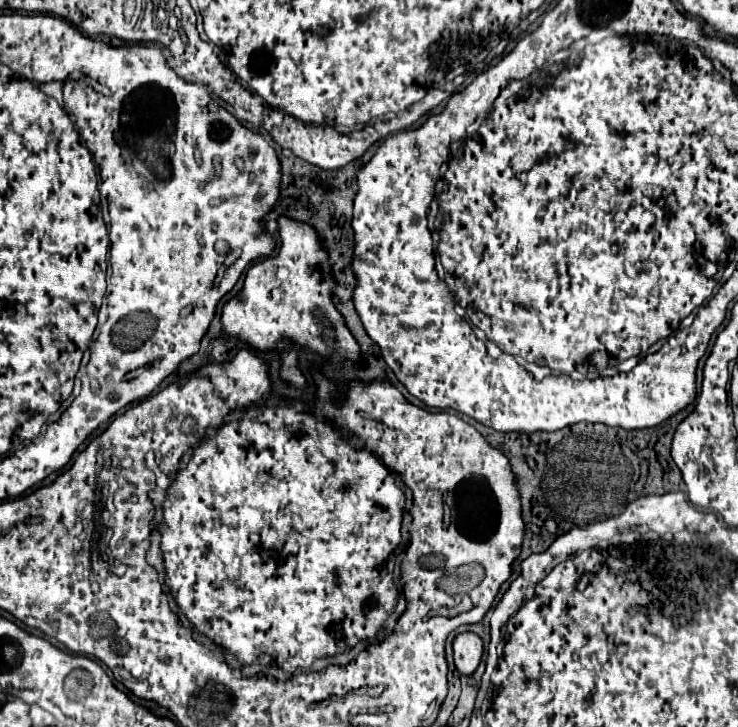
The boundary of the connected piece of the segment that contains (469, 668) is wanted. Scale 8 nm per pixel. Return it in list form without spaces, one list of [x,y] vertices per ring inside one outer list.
[[[461,633],[453,641],[453,653],[455,653],[455,667],[461,675],[473,675],[475,669],[481,663],[483,655],[483,643],[475,633]]]

